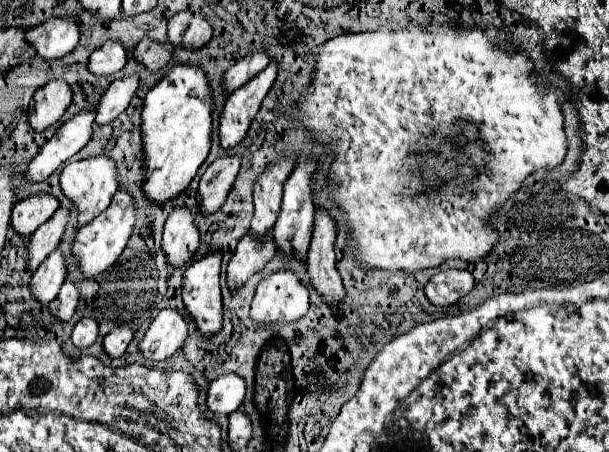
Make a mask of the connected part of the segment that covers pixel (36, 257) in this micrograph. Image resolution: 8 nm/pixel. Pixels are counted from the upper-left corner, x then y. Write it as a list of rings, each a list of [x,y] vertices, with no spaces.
[[[59,208],[51,220],[47,220],[29,240],[27,240],[27,270],[35,272],[39,264],[59,246],[59,240],[65,232],[67,210]]]

